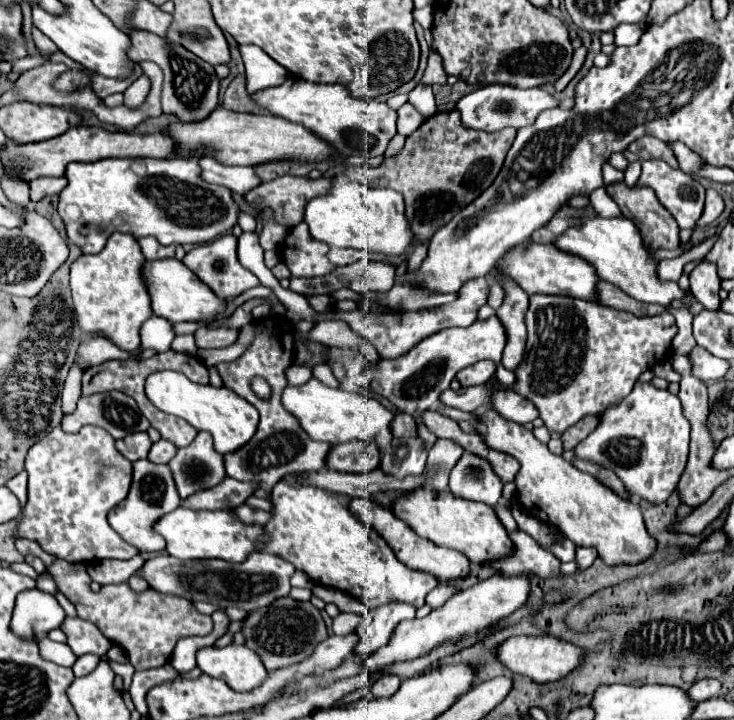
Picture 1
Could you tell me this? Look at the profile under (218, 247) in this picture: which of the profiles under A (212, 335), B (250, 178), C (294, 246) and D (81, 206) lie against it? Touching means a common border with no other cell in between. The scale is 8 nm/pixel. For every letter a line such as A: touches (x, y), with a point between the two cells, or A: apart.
A: apart
B: apart
C: apart
D: touches (213, 240)

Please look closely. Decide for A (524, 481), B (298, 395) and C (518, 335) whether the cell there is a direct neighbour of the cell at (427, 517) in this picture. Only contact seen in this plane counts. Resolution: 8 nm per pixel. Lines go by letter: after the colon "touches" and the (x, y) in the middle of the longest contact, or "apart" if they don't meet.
A: apart
B: apart
C: apart

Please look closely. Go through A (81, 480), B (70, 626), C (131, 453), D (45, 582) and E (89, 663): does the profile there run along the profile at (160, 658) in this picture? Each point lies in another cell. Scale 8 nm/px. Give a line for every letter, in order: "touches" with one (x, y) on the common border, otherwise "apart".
A: touches (65, 560)
B: touches (97, 627)
C: apart
D: touches (52, 578)
E: apart

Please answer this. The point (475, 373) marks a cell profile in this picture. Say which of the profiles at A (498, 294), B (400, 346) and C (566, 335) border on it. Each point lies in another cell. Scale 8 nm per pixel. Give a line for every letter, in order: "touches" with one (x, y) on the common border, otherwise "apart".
A: apart
B: apart
C: touches (473, 385)

